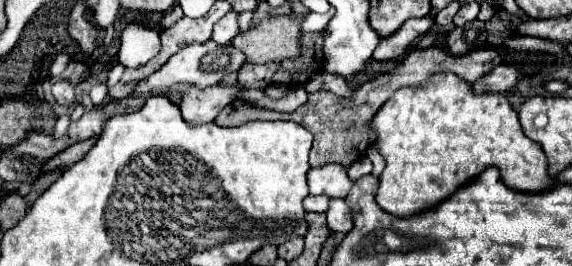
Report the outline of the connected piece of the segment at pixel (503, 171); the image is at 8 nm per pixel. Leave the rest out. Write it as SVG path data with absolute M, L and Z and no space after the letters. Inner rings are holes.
M434 74L428 84L396 90L372 126L378 134L376 146L386 160L376 202L398 218L432 210L490 166L496 166L502 182L518 192L544 192L554 186L540 144L524 136L508 100L502 94L476 96L470 84L454 74Z

